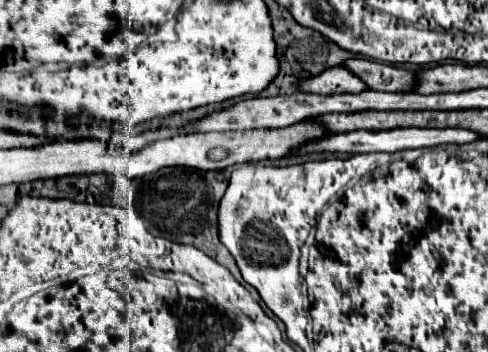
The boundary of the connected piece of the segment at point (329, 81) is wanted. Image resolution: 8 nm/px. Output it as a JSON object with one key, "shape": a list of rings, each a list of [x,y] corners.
{"shape":[[[339,65],[333,69],[325,69],[325,73],[309,77],[309,81],[297,81],[297,89],[307,93],[333,95],[333,93],[361,93],[367,87],[359,77],[355,77],[351,71]]]}

